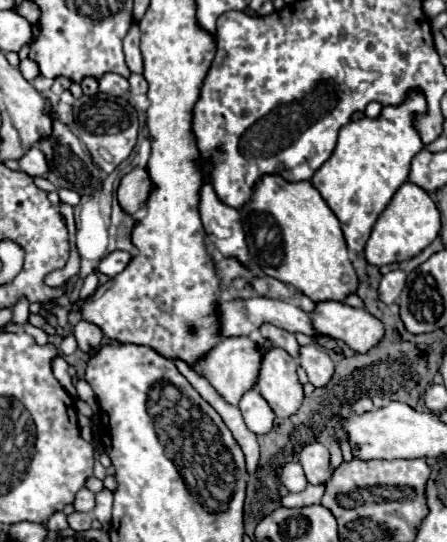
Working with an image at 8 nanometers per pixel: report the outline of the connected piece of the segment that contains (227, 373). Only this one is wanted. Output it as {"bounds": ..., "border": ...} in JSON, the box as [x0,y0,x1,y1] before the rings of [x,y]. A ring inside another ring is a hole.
{"bounds":[197,336,273,404],"border":[[[253,336],[221,338],[221,342],[203,360],[199,360],[197,368],[211,382],[211,386],[223,396],[225,402],[239,404],[241,396],[257,384],[257,370],[261,366],[261,358],[263,358],[265,350],[269,350],[271,346],[273,344],[269,340],[253,338]]]}

